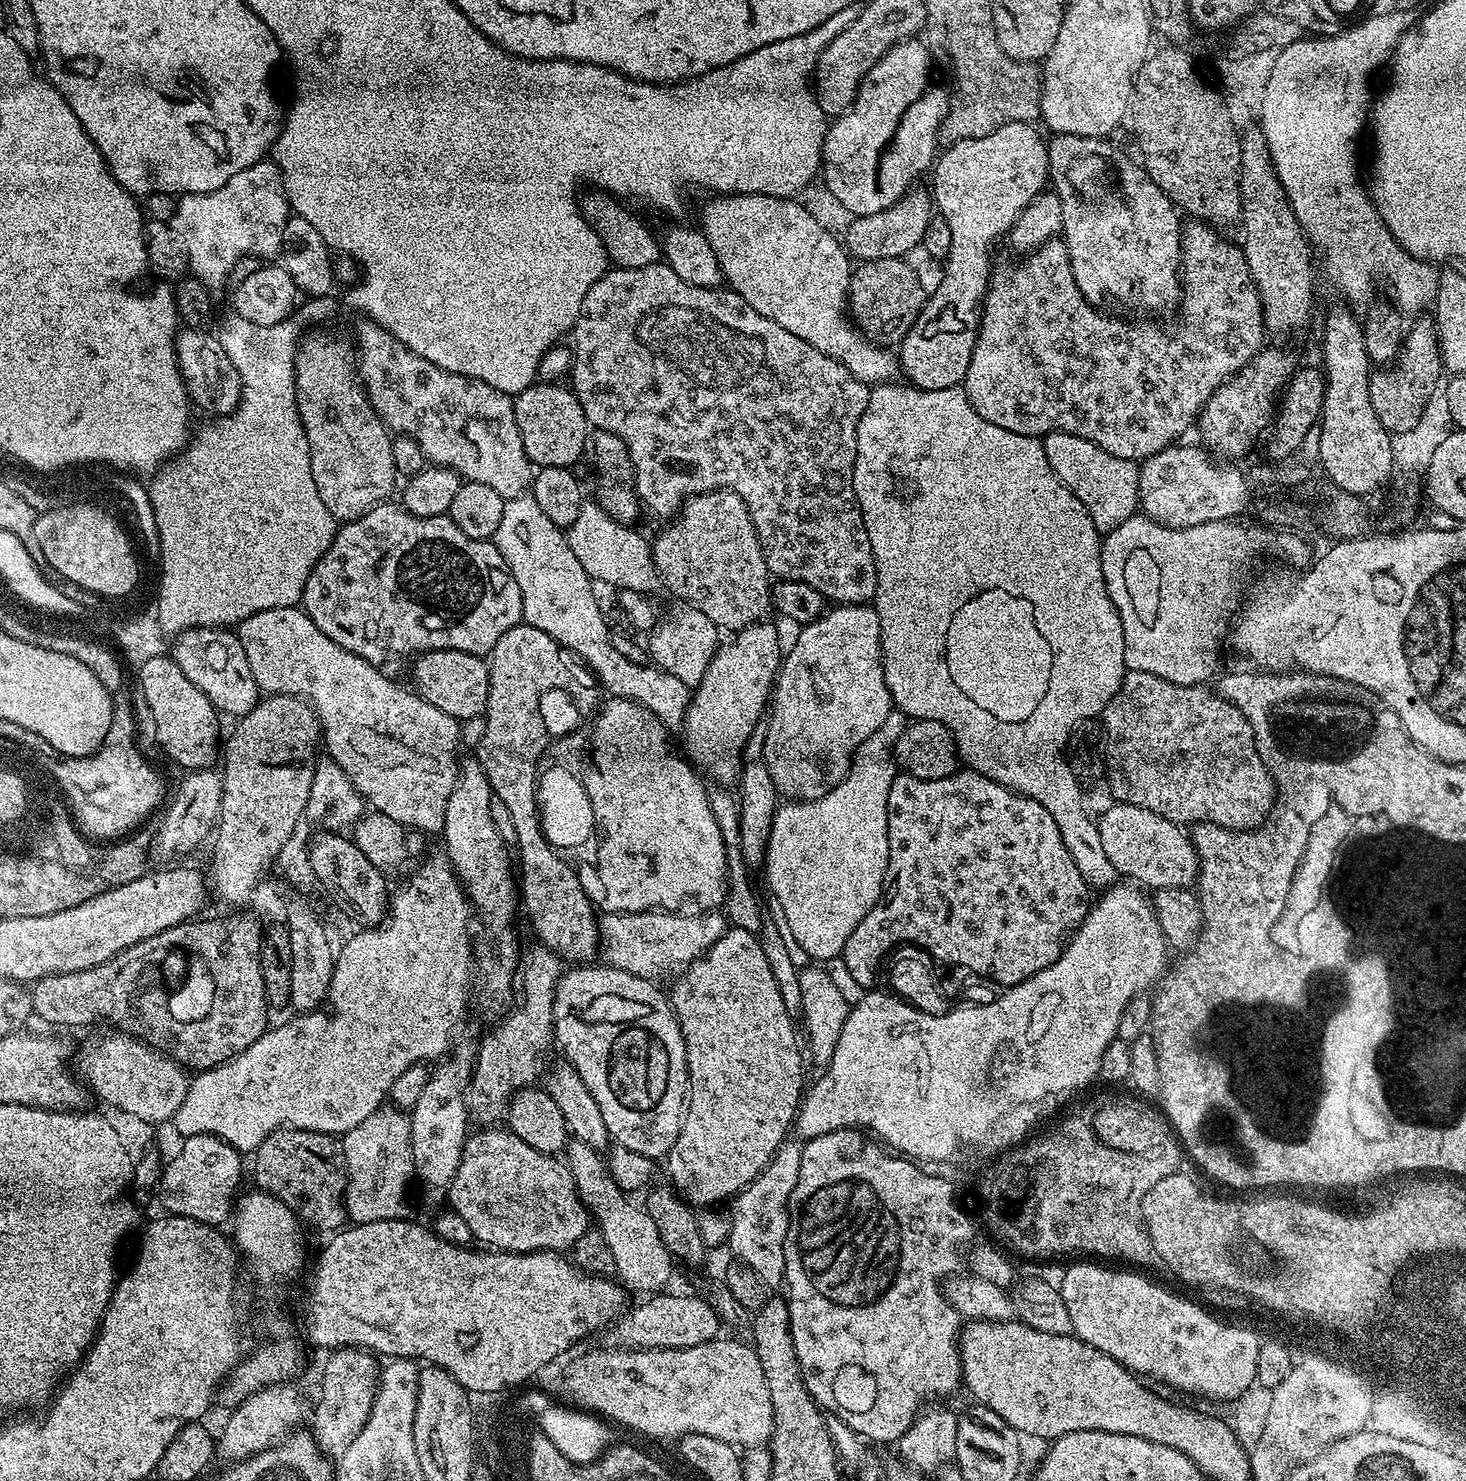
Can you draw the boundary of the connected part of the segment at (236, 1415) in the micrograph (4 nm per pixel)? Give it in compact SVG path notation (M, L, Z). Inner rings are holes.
M291 1383L275 1384L247 1396L244 1401L231 1409L228 1421L224 1424L224 1433L218 1436L218 1456L224 1462L239 1462L257 1456L262 1450L271 1448L297 1427L304 1412L300 1409L300 1392L291 1388Z

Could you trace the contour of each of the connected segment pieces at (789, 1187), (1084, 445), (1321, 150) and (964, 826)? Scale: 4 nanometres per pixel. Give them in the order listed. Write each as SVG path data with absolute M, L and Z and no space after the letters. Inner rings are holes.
M798 1138L784 1140L758 1179L735 1197L733 1201L735 1203L734 1210L730 1212L727 1247L730 1246L731 1252L735 1255L733 1257L739 1263L750 1267L758 1275L764 1286L769 1289L776 1288L779 1285L781 1287L785 1283L785 1240L789 1232L788 1206L794 1186L797 1185L798 1178L800 1177L803 1145L803 1141Z
M1052 432L1043 437L1044 453L1047 461L1050 462L1051 469L1067 486L1074 492L1074 496L1083 504L1087 511L1093 526L1101 534L1112 532L1126 520L1126 518L1135 515L1139 507L1140 492L1140 472L1139 465L1132 460L1124 458L1114 458L1101 447L1090 442L1088 439L1078 438L1077 435L1066 434L1065 432Z
M1384 10L1380 14L1384 20L1376 20L1372 15L1364 18L1361 24L1356 24L1353 28L1348 28L1345 32L1340 32L1337 36L1324 36L1317 44L1296 44L1296 48L1288 48L1284 56L1280 56L1280 64L1276 64L1276 72L1272 72L1270 83L1268 83L1268 100L1264 100L1264 128L1268 128L1268 149L1272 155L1272 161L1276 167L1276 173L1280 179L1281 186L1286 190L1290 206L1296 215L1296 221L1304 229L1304 235L1308 237L1313 249L1318 250L1324 255L1324 272L1328 275L1328 280L1344 296L1368 296L1376 288L1376 280L1385 280L1388 288L1392 291L1391 303L1395 305L1401 313L1414 312L1413 314L1423 313L1423 308L1431 309L1436 303L1438 286L1440 285L1440 272L1431 263L1418 260L1409 254L1401 244L1392 237L1392 231L1384 223L1380 216L1380 211L1370 199L1369 189L1360 181L1360 168L1356 165L1356 143L1360 140L1360 135L1365 135L1364 119L1370 116L1370 100L1368 104L1368 83L1372 80L1372 75L1380 67L1389 63L1390 57L1395 53L1396 47L1400 45L1400 37L1406 31L1406 24L1403 24L1401 13L1396 10Z
M957 770L952 776L946 778L914 778L907 774L898 774L890 786L890 798L888 799L888 875L886 887L881 895L880 901L854 926L854 934L846 938L846 946L842 957L850 975L865 990L872 990L877 987L876 971L884 960L884 955L891 950L895 944L905 940L908 944L917 944L925 948L936 960L953 960L972 972L977 972L977 977L991 982L996 986L1011 986L1020 984L1023 980L1029 980L1034 974L1046 970L1055 962L1061 954L1072 935L1080 924L1088 917L1090 907L1090 889L1078 874L1078 866L1074 866L1074 858L1070 858L1070 850L1066 850L1066 842L1062 842L1062 830L1058 830L1058 822L1050 818L1050 813L1034 798L1023 796L1020 792L1011 792L1006 786L986 778L982 774L971 770Z

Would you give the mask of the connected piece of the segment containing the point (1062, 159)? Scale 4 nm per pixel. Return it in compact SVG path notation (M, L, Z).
M1061 132L1051 138L1047 141L1050 184L1062 202L1062 239L1068 246L1076 284L1085 298L1093 306L1112 299L1120 304L1137 304L1140 308L1168 308L1171 304L1173 307L1182 295L1182 216L1176 205L1145 168L1114 145L1107 144L1107 139Z

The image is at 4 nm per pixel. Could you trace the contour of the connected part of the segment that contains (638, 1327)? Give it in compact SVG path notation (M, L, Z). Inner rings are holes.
M656 1294L645 1304L640 1304L636 1309L625 1311L624 1315L616 1321L615 1343L622 1348L689 1348L690 1346L702 1346L706 1342L717 1339L721 1335L722 1323L716 1316L714 1308L699 1295L696 1296L664 1296L668 1294Z

